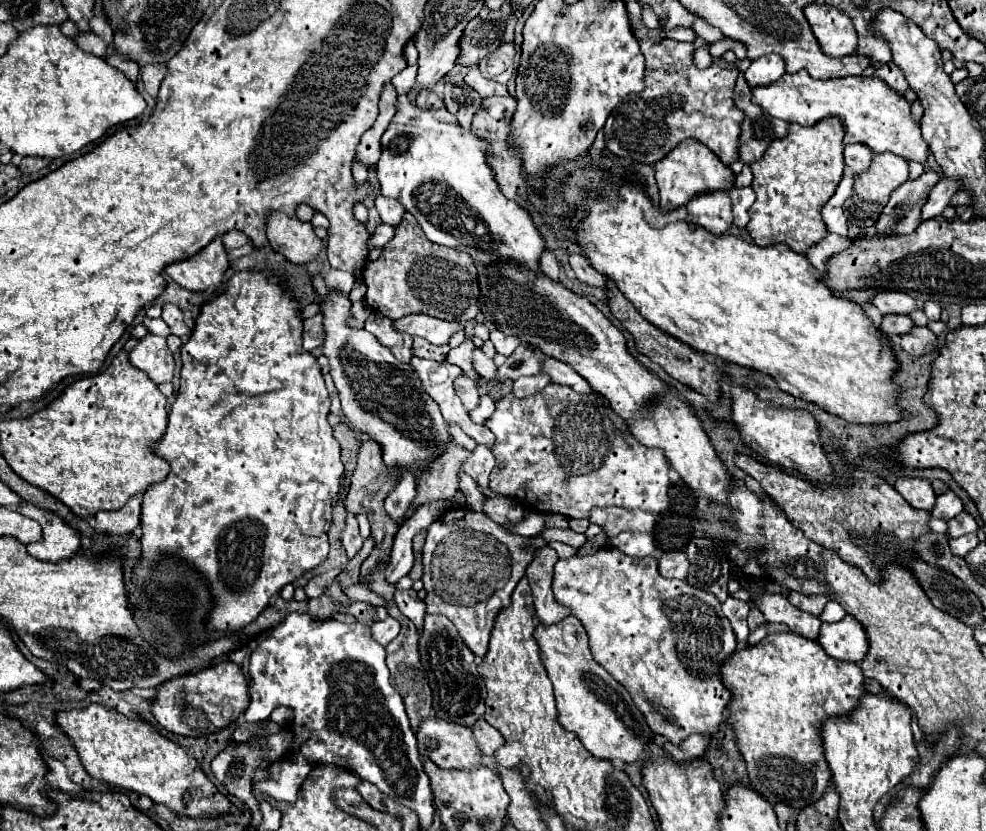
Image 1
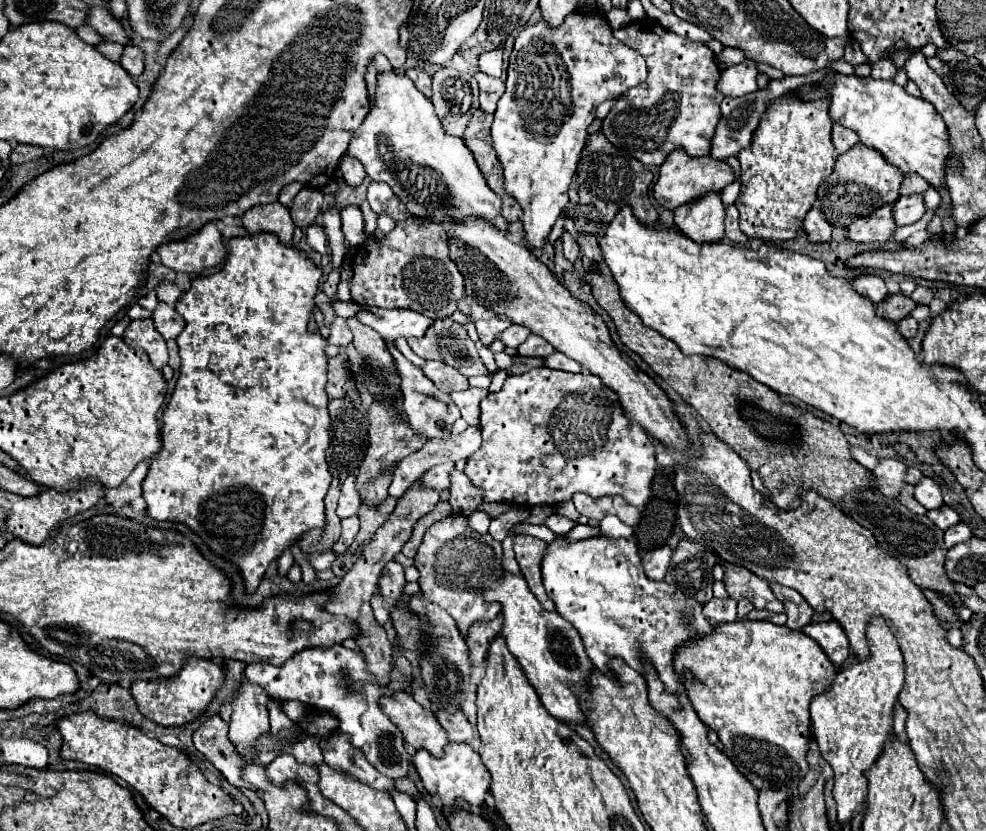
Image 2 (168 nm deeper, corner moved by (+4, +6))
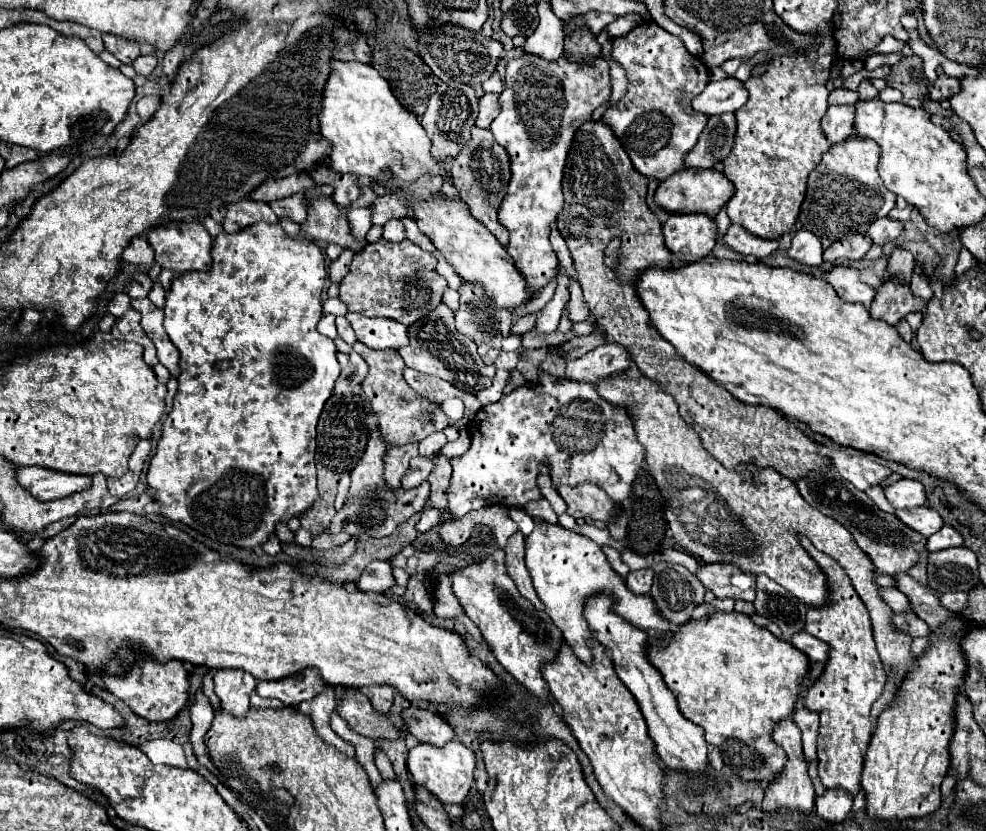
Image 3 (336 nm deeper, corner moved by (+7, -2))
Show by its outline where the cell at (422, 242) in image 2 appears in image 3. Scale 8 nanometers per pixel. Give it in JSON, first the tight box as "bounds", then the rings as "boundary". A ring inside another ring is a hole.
{"bounds":[339,239,447,325],"boundary":[[[379,239],[355,253],[351,269],[341,281],[339,299],[349,307],[349,311],[363,313],[367,317],[389,317],[411,325],[425,317],[423,311],[435,309],[447,289],[445,277],[441,277],[435,267],[437,259],[411,241],[405,239],[401,243],[389,243]]]}

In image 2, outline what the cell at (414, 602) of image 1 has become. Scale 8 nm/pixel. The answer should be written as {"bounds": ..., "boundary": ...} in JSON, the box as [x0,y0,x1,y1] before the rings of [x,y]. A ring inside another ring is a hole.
{"bounds":[378,561,406,601],"boundary":[[[390,561],[384,565],[384,571],[378,579],[378,587],[380,593],[386,601],[396,601],[402,597],[402,587],[404,587],[406,579],[404,579],[404,567],[396,561]]]}

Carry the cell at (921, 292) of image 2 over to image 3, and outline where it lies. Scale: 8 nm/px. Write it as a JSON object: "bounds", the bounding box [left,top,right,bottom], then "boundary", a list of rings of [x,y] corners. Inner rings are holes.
{"bounds":[909,269,933,303],"boundary":[[[917,269],[917,271],[913,271],[913,279],[911,279],[909,287],[911,287],[911,291],[915,293],[915,297],[923,299],[925,303],[933,297],[933,289],[929,287],[929,281],[927,281],[927,279],[923,279],[923,277],[919,275],[919,269]]]}

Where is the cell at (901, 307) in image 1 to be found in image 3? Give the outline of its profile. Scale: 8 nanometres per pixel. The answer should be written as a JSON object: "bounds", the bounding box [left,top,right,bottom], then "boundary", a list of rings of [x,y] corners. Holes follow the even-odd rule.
{"bounds":[823,265,875,307],"boundary":[[[839,265],[831,269],[829,273],[823,273],[823,277],[833,285],[837,295],[843,301],[853,301],[853,303],[863,303],[865,307],[871,305],[875,297],[875,289],[859,279],[859,271],[853,267]]]}

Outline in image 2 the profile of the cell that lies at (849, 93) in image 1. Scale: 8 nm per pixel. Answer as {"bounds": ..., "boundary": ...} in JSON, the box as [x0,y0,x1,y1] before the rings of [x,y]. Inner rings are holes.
{"bounds":[794,73,952,189],"boundary":[[[832,73],[820,81],[820,89],[814,85],[794,91],[802,99],[824,99],[826,89],[830,91],[830,117],[834,123],[842,123],[858,133],[864,145],[878,149],[884,159],[900,169],[904,175],[918,173],[930,187],[940,189],[946,185],[946,165],[952,157],[948,143],[948,129],[942,115],[924,99],[908,95],[900,85],[892,81],[878,81],[872,77],[838,75]]]}

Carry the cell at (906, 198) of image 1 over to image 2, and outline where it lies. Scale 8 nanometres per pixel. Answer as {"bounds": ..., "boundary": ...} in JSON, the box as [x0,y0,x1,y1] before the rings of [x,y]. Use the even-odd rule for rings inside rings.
{"bounds":[846,205,896,243],"boundary":[[[892,205],[880,207],[870,217],[860,217],[848,225],[846,239],[854,243],[886,243],[894,233],[896,225],[892,223]]]}

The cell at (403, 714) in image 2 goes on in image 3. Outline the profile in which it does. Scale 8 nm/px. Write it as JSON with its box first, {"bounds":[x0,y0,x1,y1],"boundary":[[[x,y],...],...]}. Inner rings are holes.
{"bounds":[339,689,409,741],"boundary":[[[355,689],[347,691],[345,699],[339,705],[339,713],[355,733],[371,737],[375,741],[397,741],[401,739],[401,735],[409,735],[405,729],[399,729],[387,713],[379,713],[375,707],[371,707],[371,701]]]}

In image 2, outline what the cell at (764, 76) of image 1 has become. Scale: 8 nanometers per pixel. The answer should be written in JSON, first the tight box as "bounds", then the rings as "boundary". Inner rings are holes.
{"bounds":[716,61,758,97],"boundary":[[[742,61],[738,65],[732,65],[728,69],[722,71],[716,89],[724,95],[724,97],[740,97],[740,95],[748,95],[752,91],[758,89],[756,85],[756,77],[758,77],[758,69],[756,63],[752,61]]]}

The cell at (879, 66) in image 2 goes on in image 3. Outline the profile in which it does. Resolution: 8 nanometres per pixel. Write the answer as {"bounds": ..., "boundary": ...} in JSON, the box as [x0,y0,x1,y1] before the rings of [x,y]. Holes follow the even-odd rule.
{"bounds":[857,79,879,99],"boundary":[[[863,79],[859,89],[857,89],[857,93],[859,93],[859,99],[873,99],[873,97],[879,95],[879,91],[873,87],[871,79]]]}

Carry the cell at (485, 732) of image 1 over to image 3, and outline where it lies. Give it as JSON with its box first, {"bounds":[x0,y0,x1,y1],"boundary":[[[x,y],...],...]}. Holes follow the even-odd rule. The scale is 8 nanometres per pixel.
{"bounds":[403,707,455,747],"boundary":[[[409,707],[403,711],[403,721],[407,725],[407,731],[415,735],[421,743],[443,747],[455,739],[453,727],[433,711]]]}

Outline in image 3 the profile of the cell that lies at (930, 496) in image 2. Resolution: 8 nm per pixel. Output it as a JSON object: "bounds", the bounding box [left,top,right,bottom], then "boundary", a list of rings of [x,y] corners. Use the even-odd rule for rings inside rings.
{"bounds":[885,479,927,509],"boundary":[[[901,479],[889,487],[885,487],[885,495],[895,509],[909,509],[927,505],[925,487],[913,479]]]}

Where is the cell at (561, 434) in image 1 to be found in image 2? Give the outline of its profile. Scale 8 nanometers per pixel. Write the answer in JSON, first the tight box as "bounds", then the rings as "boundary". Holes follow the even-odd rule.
{"bounds":[464,367,656,507],"boundary":[[[538,367],[538,369],[530,369],[522,375],[508,375],[504,381],[504,387],[498,393],[488,393],[488,397],[480,403],[482,415],[480,415],[480,431],[482,431],[482,445],[480,449],[468,457],[464,473],[468,475],[468,479],[472,481],[472,485],[476,489],[482,489],[482,501],[492,503],[492,501],[502,501],[502,503],[512,503],[512,505],[526,505],[526,507],[536,507],[536,505],[560,505],[572,499],[574,493],[582,491],[588,493],[590,497],[598,499],[604,495],[620,495],[624,497],[628,503],[636,505],[636,507],[644,507],[646,501],[650,499],[652,493],[652,479],[656,473],[656,459],[654,459],[654,443],[650,441],[648,433],[634,421],[630,421],[624,411],[622,405],[618,401],[618,395],[606,387],[600,377],[590,375],[590,373],[568,373],[568,371],[556,371],[556,369],[548,369],[548,367]]]}

